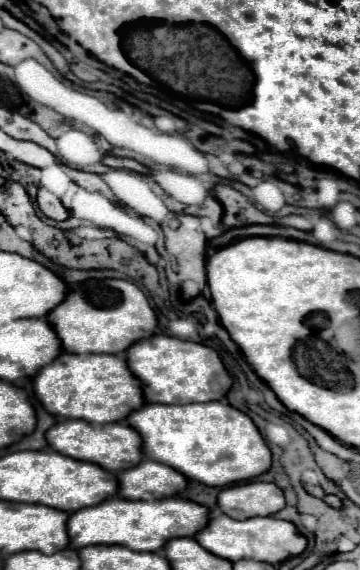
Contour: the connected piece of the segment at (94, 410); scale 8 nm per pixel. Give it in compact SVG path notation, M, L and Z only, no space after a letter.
M62 352L34 376L34 396L46 412L58 418L78 418L90 422L120 422L134 408L144 404L142 386L126 368L122 354L70 354Z

